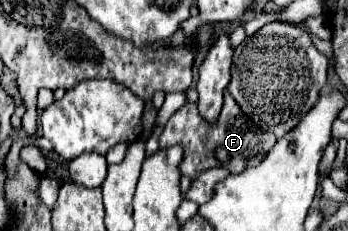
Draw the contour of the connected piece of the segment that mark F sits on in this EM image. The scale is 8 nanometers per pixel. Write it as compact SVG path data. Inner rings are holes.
M225 92L225 104L221 110L219 120L211 126L205 124L205 120L197 112L197 104L185 104L179 108L167 122L163 134L159 136L159 146L167 148L173 144L183 144L185 154L183 162L179 166L181 174L195 180L201 172L215 168L215 166L225 166L229 174L241 174L247 166L257 166L269 150L275 146L277 138L275 134L263 130L261 126L253 124L237 106L237 102L231 98L229 92Z

